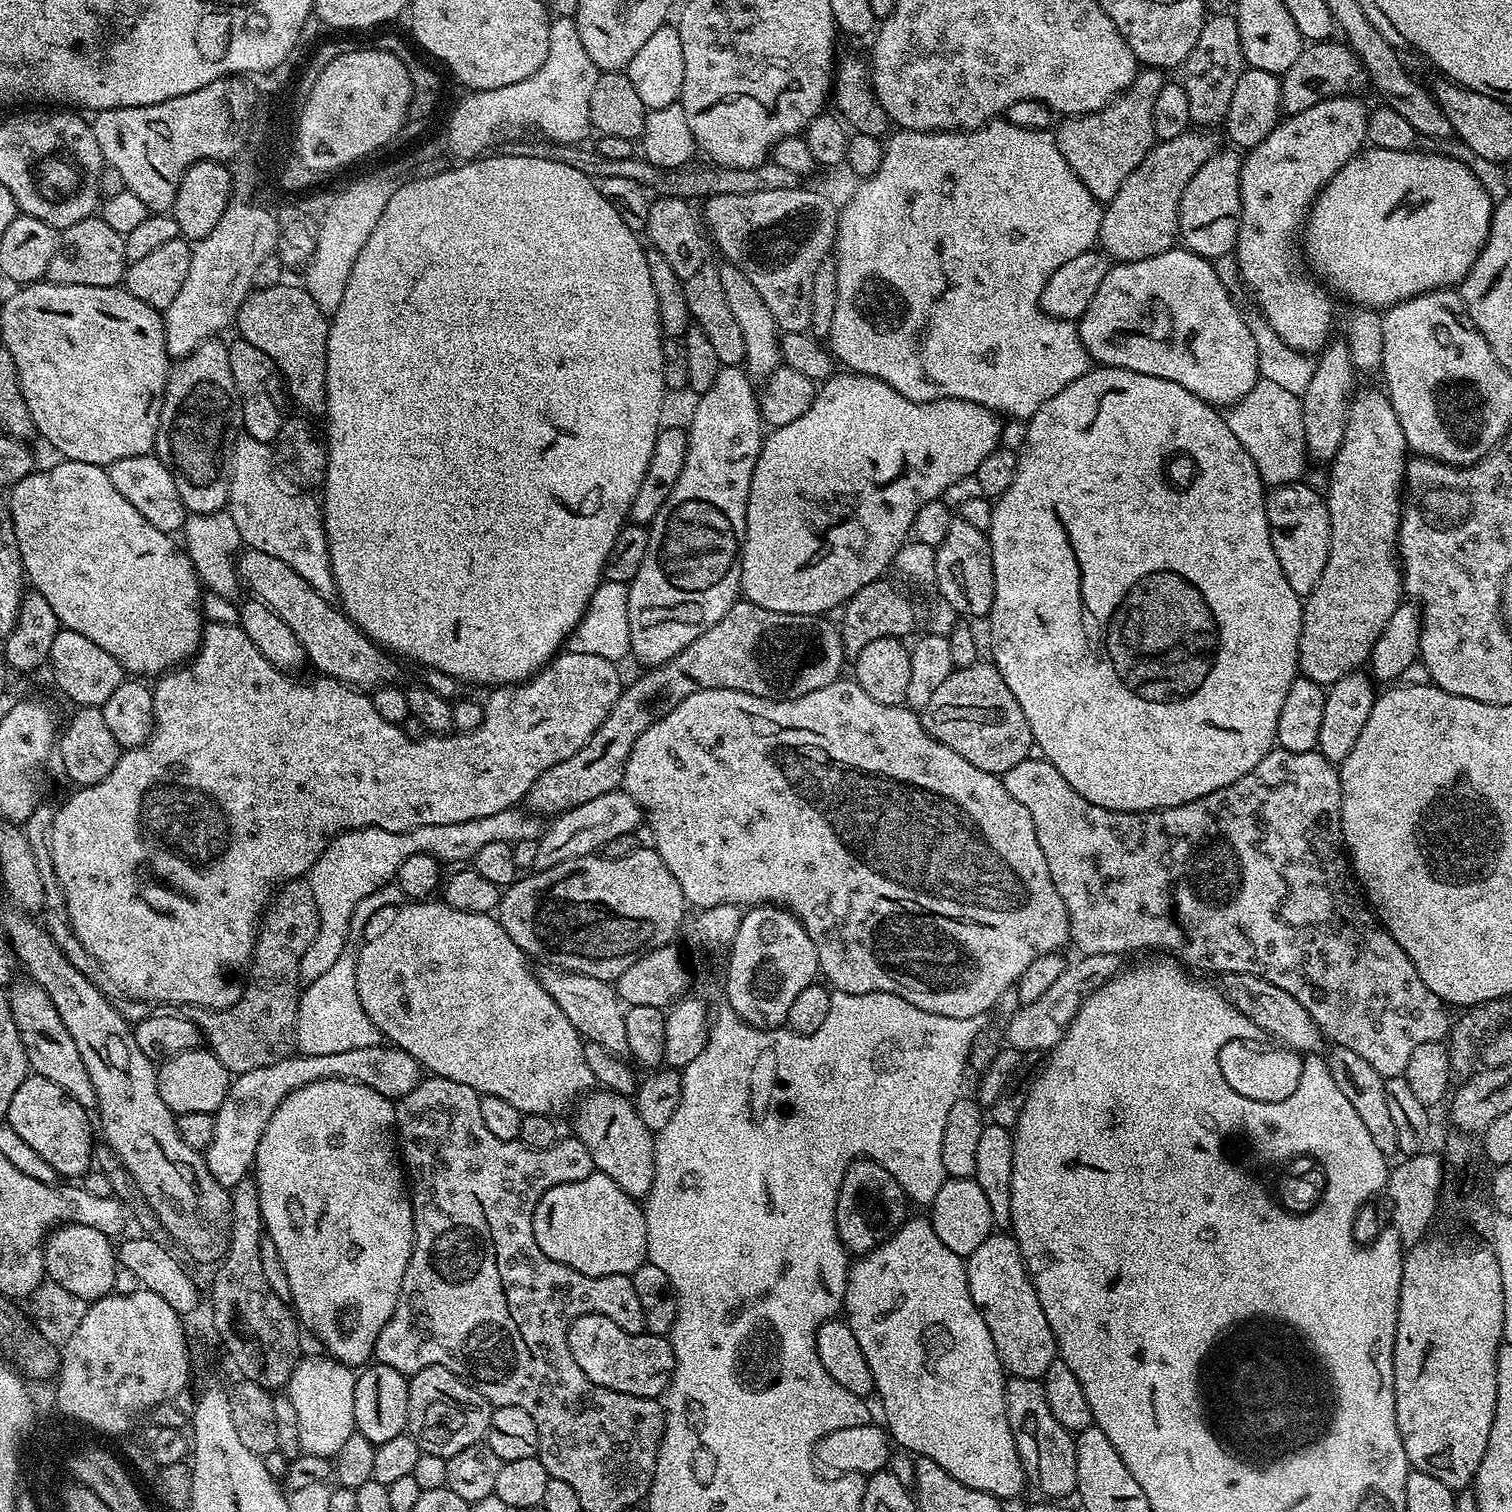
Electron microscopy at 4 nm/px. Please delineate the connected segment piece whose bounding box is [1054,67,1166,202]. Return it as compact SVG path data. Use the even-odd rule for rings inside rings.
M1145 67L1137 71L1130 87L1114 97L1102 110L1085 116L1070 116L1055 125L1054 135L1058 150L1062 150L1062 158L1066 158L1074 174L1078 174L1082 186L1090 190L1094 199L1101 202L1112 200L1114 194L1118 194L1118 186L1134 174L1138 162L1142 162L1152 145L1157 143L1154 102L1165 82L1166 76L1161 69Z

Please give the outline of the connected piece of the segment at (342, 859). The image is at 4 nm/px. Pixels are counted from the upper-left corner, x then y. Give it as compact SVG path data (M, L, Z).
M507 808L470 822L422 826L409 832L391 832L377 827L350 828L328 841L324 853L314 862L306 877L310 890L314 890L314 902L318 902L318 934L314 934L314 942L306 946L306 954L302 954L300 980L307 982L318 978L318 974L326 974L326 970L330 970L330 966L345 955L344 943L350 938L354 906L366 894L389 883L395 877L398 866L402 866L410 854L430 854L445 865L460 866L475 858L486 842L515 842L539 837L542 824L539 824L539 819L536 820L524 820L520 810Z

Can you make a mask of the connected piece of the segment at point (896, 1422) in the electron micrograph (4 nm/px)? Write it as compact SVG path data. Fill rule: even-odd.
M920 1216L905 1219L904 1223L900 1225L900 1229L891 1236L888 1240L884 1240L869 1252L863 1253L859 1258L851 1261L848 1269L848 1285L846 1286L846 1294L844 1295L844 1307L842 1309L843 1315L846 1317L846 1323L850 1326L850 1330L854 1330L854 1338L858 1338L858 1346L862 1346L862 1354L866 1354L866 1366L870 1366L870 1374L874 1378L874 1386L876 1387L875 1395L880 1396L880 1404L884 1407L884 1420L886 1431L893 1441L896 1440L901 1449L906 1452L911 1452L916 1456L925 1456L934 1462L938 1462L938 1466L942 1466L942 1470L946 1470L946 1474L950 1474L954 1478L958 1478L958 1482L962 1482L962 1486L970 1486L970 1490L986 1490L986 1494L994 1494L999 1496L1001 1501L1008 1502L1011 1496L1019 1494L1023 1488L1026 1488L1026 1477L1024 1474L1024 1467L1018 1458L1018 1450L1014 1442L1014 1434L1010 1430L1010 1422L1008 1421L1008 1407L1006 1406L1006 1394L1004 1393L1006 1387L1006 1373L1000 1364L998 1358L998 1350L994 1350L994 1338L990 1338L990 1330L986 1326L986 1322L982 1318L982 1314L978 1310L978 1306L974 1306L974 1298L970 1298L970 1286L968 1285L968 1265L965 1257L954 1254L954 1250L949 1250L947 1246L942 1246L942 1238L938 1238L938 1234L934 1234L934 1226L931 1219Z

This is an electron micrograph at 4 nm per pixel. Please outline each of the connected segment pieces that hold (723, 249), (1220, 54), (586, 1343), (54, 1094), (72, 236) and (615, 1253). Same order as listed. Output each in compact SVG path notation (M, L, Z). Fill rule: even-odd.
M801 186L794 189L784 190L760 190L758 193L750 194L718 194L717 196L707 197L703 201L704 216L702 212L702 224L706 229L707 235L714 243L720 247L720 252L724 255L723 259L735 266L738 270L742 270L742 274L746 274L746 278L750 278L750 283L758 290L758 295L761 296L762 302L766 302L770 314L774 314L774 322L777 329L781 333L786 332L808 332L811 329L810 322L810 290L814 287L814 273L818 271L818 266L822 261L829 259L830 253L833 251L836 243L836 217L838 209L831 202L828 194L823 192L811 192L807 186Z
M1227 11L1209 15L1202 26L1202 34L1198 34L1198 42L1194 42L1194 50L1184 59L1182 65L1182 83L1186 90L1186 98L1190 98L1190 118L1196 126L1212 126L1208 124L1223 125L1226 110L1230 110L1230 97L1234 94L1234 85L1238 78L1242 78L1245 70L1242 46L1238 42L1238 26L1235 15Z
M591 1312L585 1316L579 1316L568 1327L568 1341L570 1342L570 1354L574 1354L574 1362L578 1362L582 1374L586 1374L586 1378L590 1378L590 1382L594 1382L606 1390L655 1400L663 1397L670 1378L674 1374L676 1363L671 1339L662 1336L649 1336L644 1332L627 1332L622 1330L622 1326L610 1322L610 1318L606 1318L602 1314Z
M29 1074L22 1082L22 1086L18 1086L18 1090L14 1090L14 1098L10 1098L10 1110L6 1123L12 1127L14 1134L18 1134L18 1138L22 1138L22 1142L26 1142L37 1154L42 1154L42 1158L46 1158L46 1162L50 1162L50 1166L54 1166L57 1177L80 1178L89 1171L94 1160L94 1143L92 1144L94 1128L93 1125L92 1128L88 1125L88 1116L89 1113L86 1109L72 1100L61 1086L55 1085L54 1082L50 1082L44 1077Z
M93 214L59 233L46 276L53 284L115 288L124 279L125 267L124 237L118 234L118 230L106 226L99 215Z
M595 1170L578 1182L546 1190L532 1215L532 1233L546 1258L554 1258L554 1262L562 1262L587 1276L631 1276L648 1258L646 1218L637 1197L626 1194L614 1178Z

